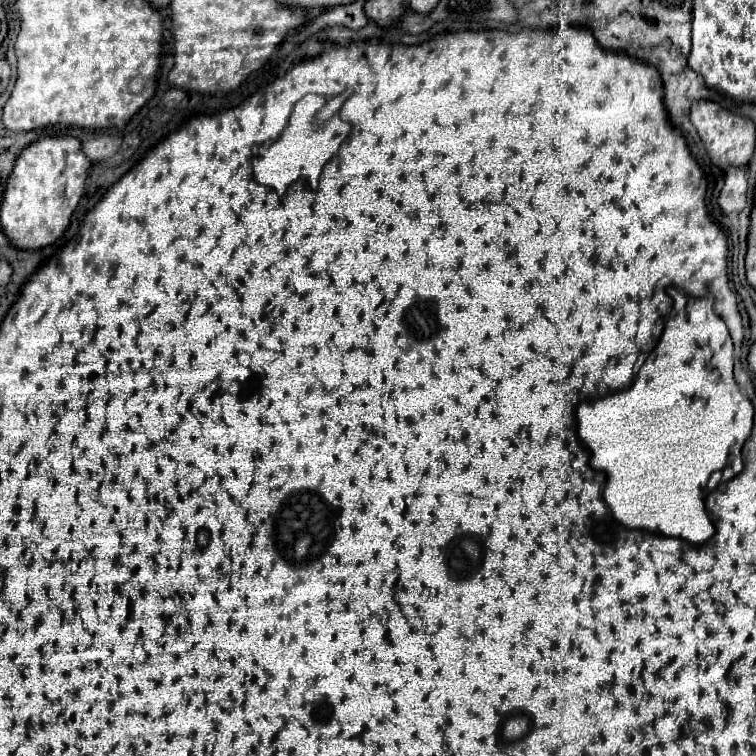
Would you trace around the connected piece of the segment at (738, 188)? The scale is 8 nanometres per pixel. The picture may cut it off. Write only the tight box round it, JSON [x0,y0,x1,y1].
[720,167,748,215]

